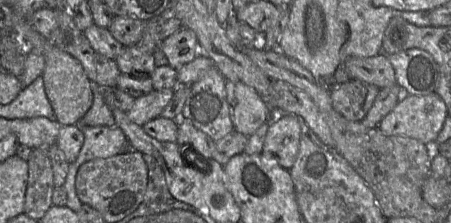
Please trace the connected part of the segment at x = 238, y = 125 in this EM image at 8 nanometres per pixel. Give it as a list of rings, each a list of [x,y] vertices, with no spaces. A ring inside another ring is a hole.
[[[226,80],[225,90],[235,131],[249,137],[270,120],[270,108],[254,88]]]

